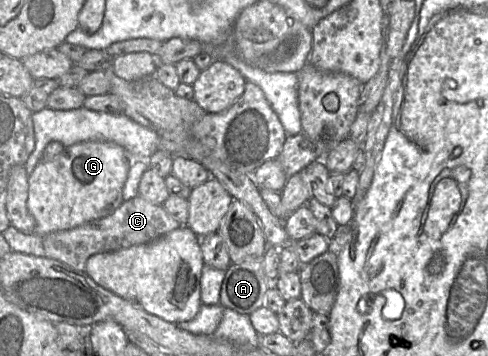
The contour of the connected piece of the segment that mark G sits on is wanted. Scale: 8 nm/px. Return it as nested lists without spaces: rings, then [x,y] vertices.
[[[87,141],[77,143],[73,146],[66,147],[64,152],[52,161],[40,162],[29,176],[29,192],[27,200],[28,210],[36,220],[35,234],[44,237],[52,232],[74,229],[86,223],[102,219],[114,213],[116,209],[119,208],[124,202],[123,188],[127,181],[129,170],[130,167],[128,166],[128,161],[126,159],[125,149],[122,146],[111,142]]]

